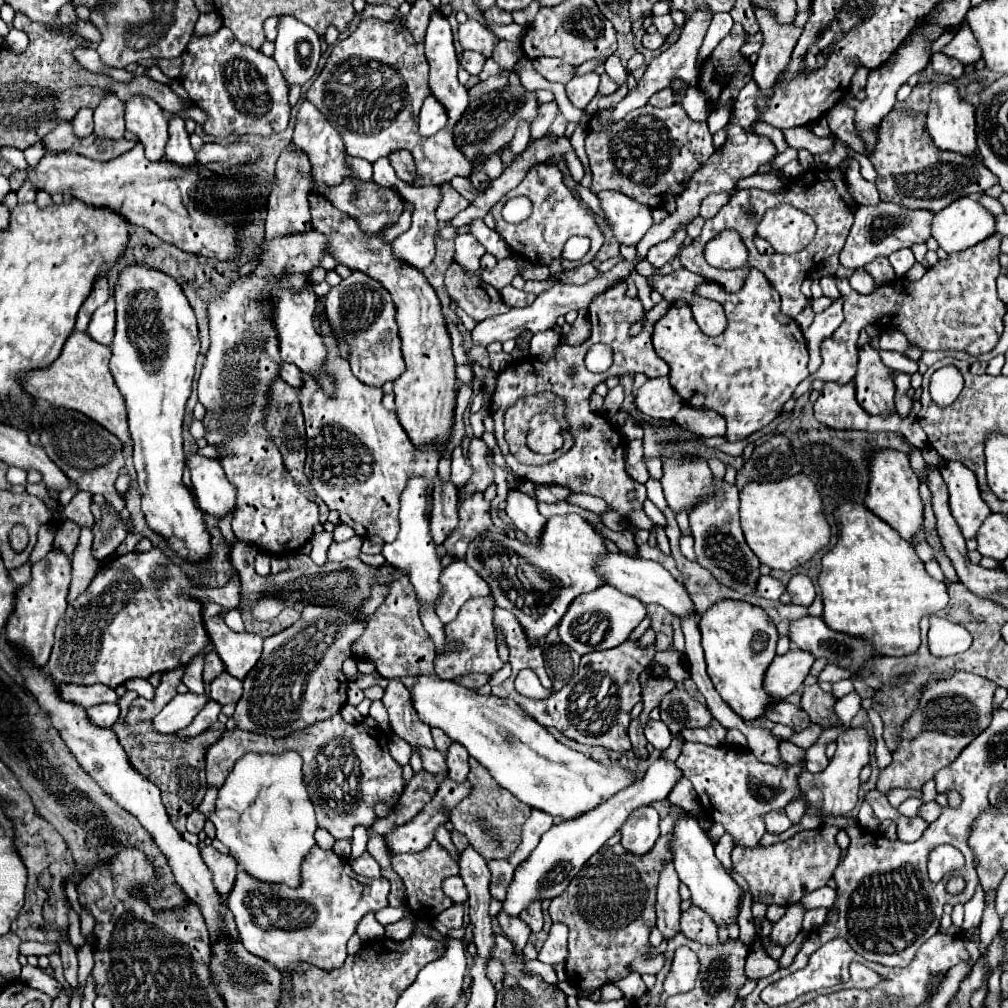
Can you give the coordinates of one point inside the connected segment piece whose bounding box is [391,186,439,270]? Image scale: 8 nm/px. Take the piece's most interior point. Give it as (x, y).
(416, 247)

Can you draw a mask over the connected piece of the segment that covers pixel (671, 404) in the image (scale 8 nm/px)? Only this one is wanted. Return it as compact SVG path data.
M665 376L665 378L647 380L637 390L635 406L649 418L671 420L683 406L683 400L673 392L669 378Z

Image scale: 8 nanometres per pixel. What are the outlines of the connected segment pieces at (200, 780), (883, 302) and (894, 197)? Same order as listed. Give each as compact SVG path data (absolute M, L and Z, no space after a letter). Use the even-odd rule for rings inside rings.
M117 720L113 726L131 766L145 774L145 778L149 778L149 782L153 782L159 790L161 790L161 798L163 804L167 808L169 816L189 816L193 810L199 808L199 804L203 802L203 796L207 792L207 780L205 780L205 750L217 742L217 738L221 738L221 730L205 730L203 734L199 734L197 738L165 738L165 736L157 736L155 740L143 740L141 734L135 736L135 728L131 728L131 722L125 720Z
M1001 236L979 242L961 252L949 254L947 260L939 260L921 280L909 282L907 278L897 278L887 286L863 296L857 294L848 279L837 278L837 288L843 296L845 320L835 330L831 338L821 344L823 364L799 386L805 386L805 393L811 389L816 379L837 384L849 384L855 378L858 364L859 332L865 326L895 326L905 332L911 344L923 350L965 350L971 356L991 352L1003 334L1005 304L997 296L997 276L999 276L999 244Z
M891 110L891 114L881 122L879 142L869 160L879 174L875 184L881 201L901 204L905 208L937 208L939 212L957 198L981 194L997 184L997 176L985 168L979 156L965 158L955 152L941 152L933 146L925 126L925 114L915 112Z

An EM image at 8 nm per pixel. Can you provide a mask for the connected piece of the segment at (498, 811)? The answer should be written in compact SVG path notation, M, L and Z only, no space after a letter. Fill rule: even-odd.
M475 758L469 760L471 772L469 772L469 782L471 782L471 794L465 796L457 808L451 810L451 824L455 830L463 832L469 840L469 844L485 858L485 860L495 860L495 858L509 858L517 846L521 844L521 826L529 818L531 808L519 802L509 790L501 788L489 770L481 766ZM479 820L485 820L491 826L491 834L485 834L483 828L479 826Z

